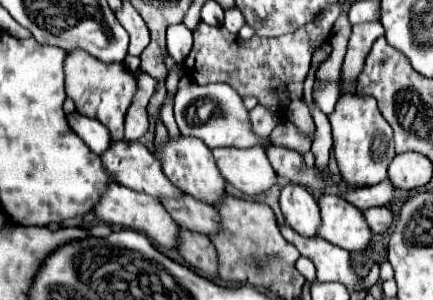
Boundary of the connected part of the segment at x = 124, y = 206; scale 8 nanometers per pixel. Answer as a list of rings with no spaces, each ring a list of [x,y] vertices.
[[[111,183],[105,191],[105,195],[101,197],[101,201],[95,207],[97,219],[109,225],[123,225],[129,227],[133,231],[139,231],[143,235],[147,235],[149,239],[153,239],[159,247],[163,249],[175,249],[177,247],[177,239],[179,239],[179,225],[171,219],[171,215],[165,211],[163,203],[155,197],[131,191],[119,183]]]

